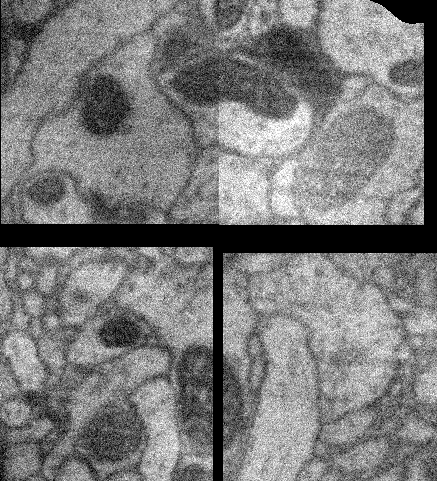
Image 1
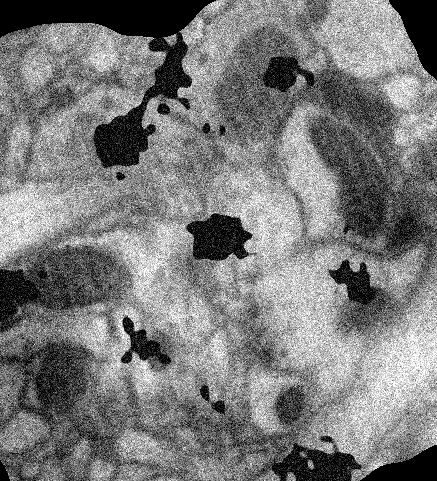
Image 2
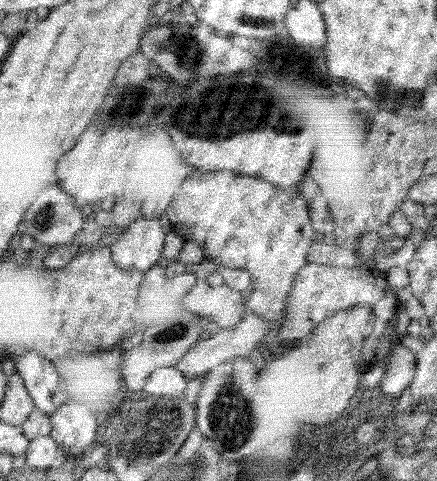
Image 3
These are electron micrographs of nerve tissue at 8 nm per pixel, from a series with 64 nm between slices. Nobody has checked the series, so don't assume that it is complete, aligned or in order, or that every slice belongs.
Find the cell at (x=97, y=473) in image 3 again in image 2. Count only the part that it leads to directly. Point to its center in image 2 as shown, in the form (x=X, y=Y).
(x=28, y=430)

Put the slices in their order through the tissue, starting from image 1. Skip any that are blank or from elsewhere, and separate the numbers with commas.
1, 2, 3

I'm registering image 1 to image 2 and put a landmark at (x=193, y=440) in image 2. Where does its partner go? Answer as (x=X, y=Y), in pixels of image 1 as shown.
(x=27, y=315)

